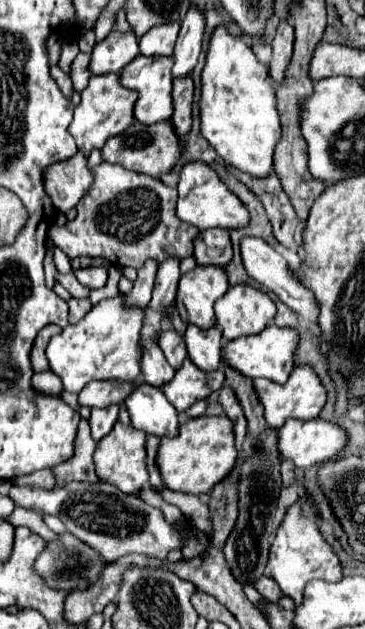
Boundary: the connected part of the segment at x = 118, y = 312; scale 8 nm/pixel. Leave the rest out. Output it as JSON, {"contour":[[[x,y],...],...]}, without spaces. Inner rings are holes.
{"contour":[[[124,295],[100,301],[76,325],[68,325],[48,343],[50,369],[62,377],[64,389],[80,393],[94,379],[136,381],[140,377],[140,347],[146,307],[126,307]]]}

